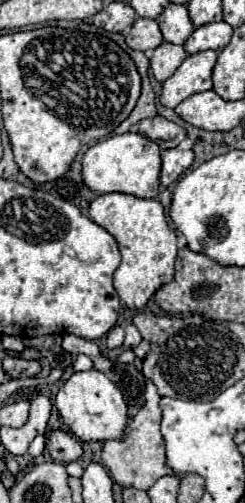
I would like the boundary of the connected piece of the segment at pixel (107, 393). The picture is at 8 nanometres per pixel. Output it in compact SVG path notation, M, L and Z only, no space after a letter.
M99 370L75 372L57 392L55 396L57 410L65 422L65 426L77 436L81 442L91 440L115 440L123 438L127 426L127 404L123 400L121 390Z

